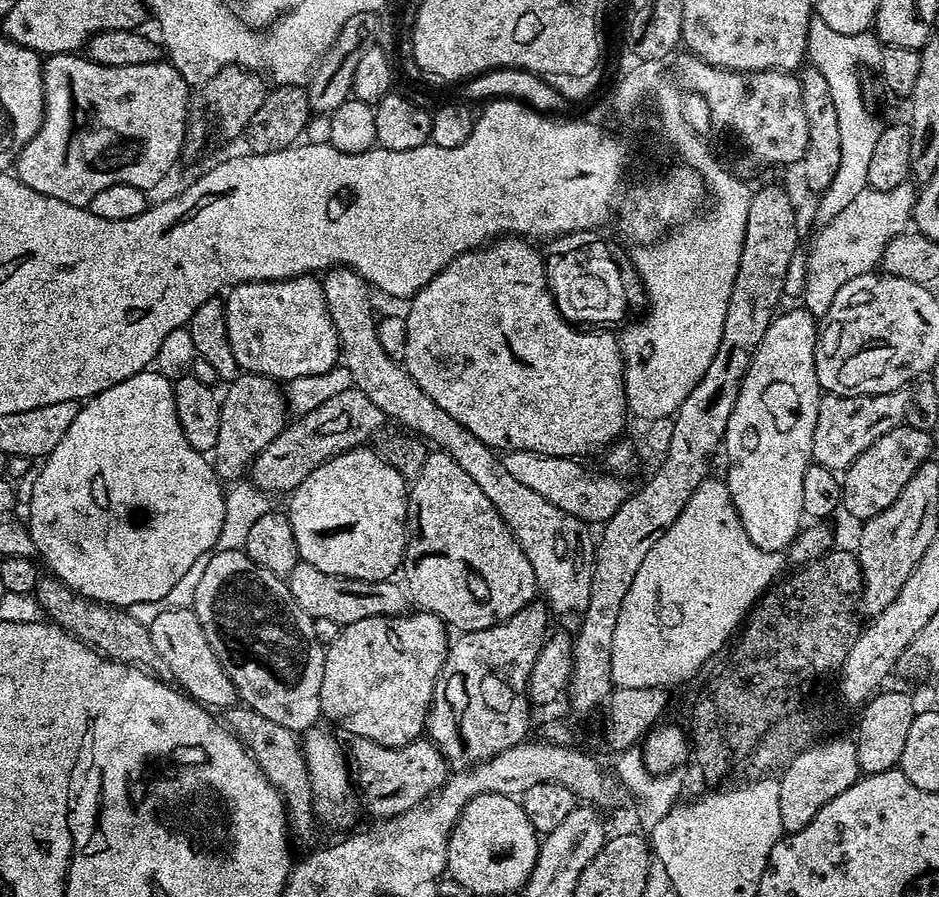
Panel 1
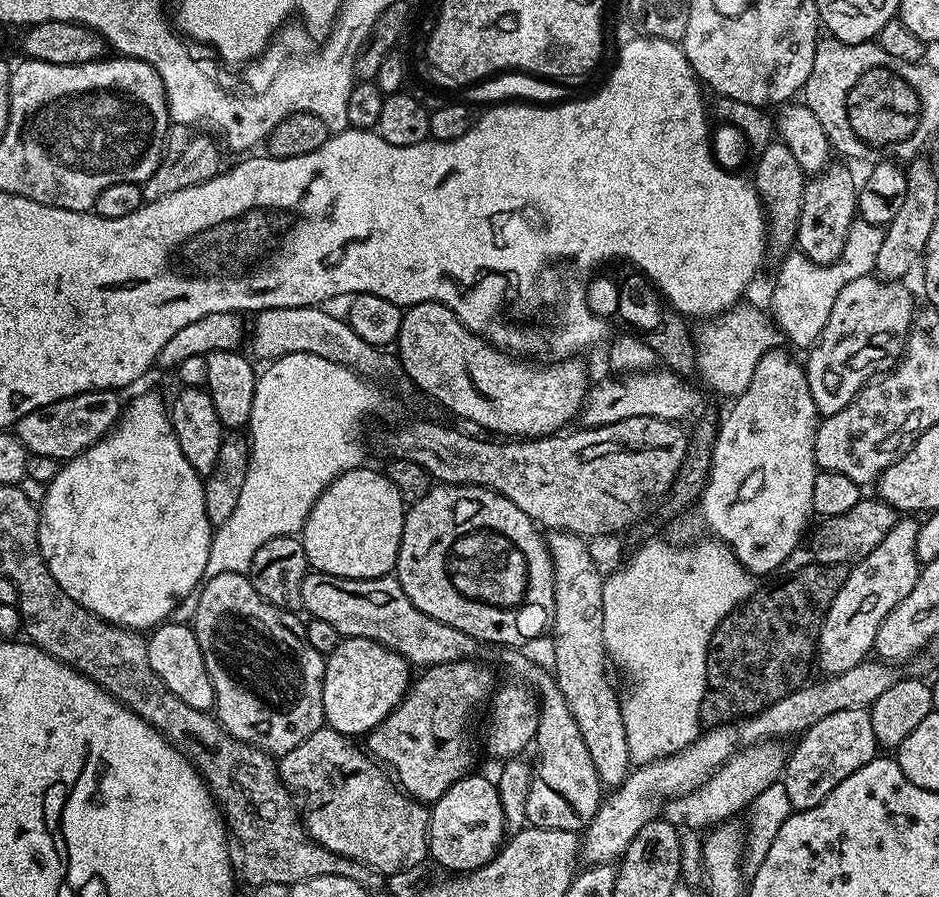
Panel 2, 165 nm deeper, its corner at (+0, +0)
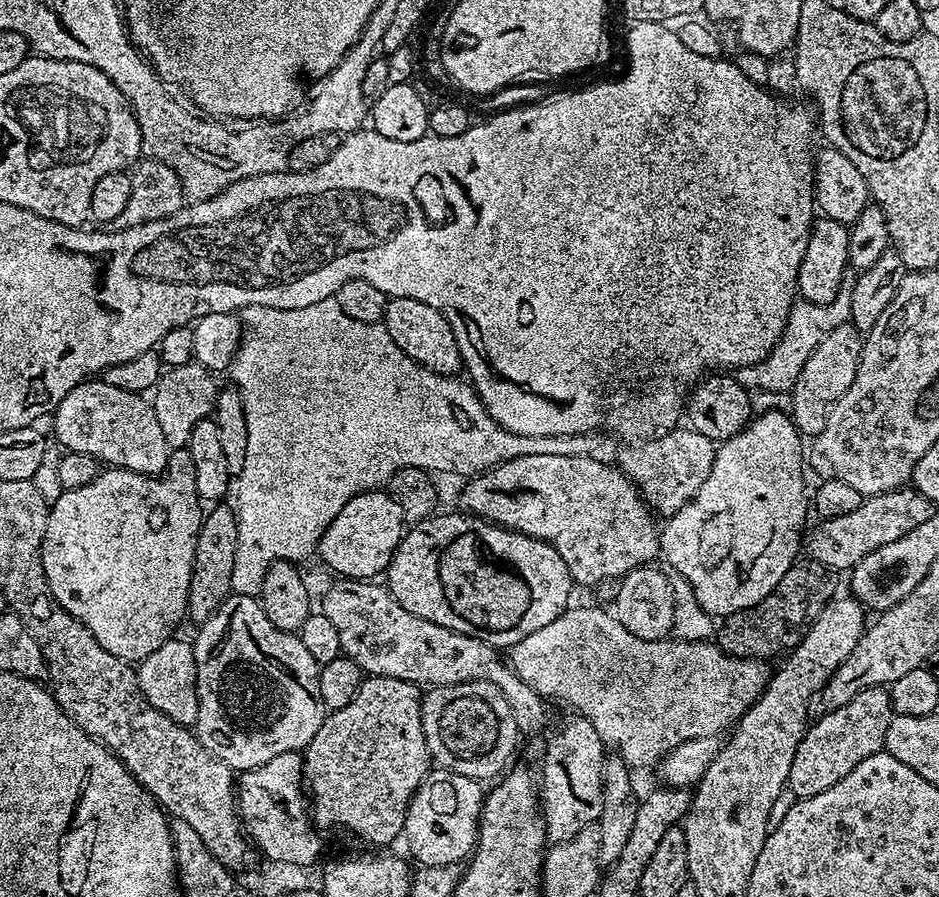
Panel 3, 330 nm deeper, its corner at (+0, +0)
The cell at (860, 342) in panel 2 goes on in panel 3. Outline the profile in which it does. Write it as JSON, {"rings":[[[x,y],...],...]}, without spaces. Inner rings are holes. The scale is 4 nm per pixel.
{"rings":[[[851,322],[837,323],[818,342],[814,354],[806,358],[806,366],[798,374],[794,386],[790,390],[792,409],[790,415],[793,424],[805,437],[816,436],[826,427],[826,422],[834,410],[834,406],[850,390],[850,382],[854,382],[854,374],[860,365],[860,349],[862,332]]]}

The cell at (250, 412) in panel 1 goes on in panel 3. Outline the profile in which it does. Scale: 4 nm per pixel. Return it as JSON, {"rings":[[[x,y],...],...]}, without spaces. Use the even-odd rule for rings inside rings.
{"rings":[[[216,502],[203,513],[200,529],[196,535],[196,549],[192,563],[192,577],[188,583],[187,619],[195,622],[209,620],[222,601],[232,592],[232,570],[238,542],[236,509],[231,503]]]}

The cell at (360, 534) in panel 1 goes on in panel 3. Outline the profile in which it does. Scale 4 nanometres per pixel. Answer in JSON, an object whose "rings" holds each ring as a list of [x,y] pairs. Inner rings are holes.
{"rings":[[[387,491],[363,492],[350,498],[350,502],[342,506],[334,522],[330,522],[320,539],[318,556],[324,559],[326,567],[337,572],[337,577],[368,582],[379,577],[376,576],[379,572],[380,575],[387,573],[388,564],[392,561],[392,555],[405,531],[406,521],[402,506],[398,506],[398,502],[394,502]]]}

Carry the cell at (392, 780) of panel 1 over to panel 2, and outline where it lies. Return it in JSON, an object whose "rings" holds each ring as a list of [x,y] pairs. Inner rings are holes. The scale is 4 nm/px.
{"rings":[[[327,726],[322,727],[310,734],[310,738],[298,742],[294,750],[279,757],[280,779],[302,809],[302,823],[308,831],[308,837],[334,854],[342,854],[351,860],[369,864],[376,871],[384,873],[385,877],[392,878],[395,872],[416,868],[424,859],[429,859],[430,812],[421,801],[412,799],[398,787],[397,781],[389,775],[385,765],[377,762],[361,745],[359,748],[356,744],[359,743],[355,739],[343,736],[341,732]]]}

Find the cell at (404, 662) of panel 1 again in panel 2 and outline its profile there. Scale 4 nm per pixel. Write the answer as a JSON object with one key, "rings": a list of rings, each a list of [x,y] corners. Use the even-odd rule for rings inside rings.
{"rings":[[[350,636],[341,639],[324,662],[322,706],[325,725],[349,738],[363,737],[404,701],[413,679],[413,669],[402,654],[370,638]]]}

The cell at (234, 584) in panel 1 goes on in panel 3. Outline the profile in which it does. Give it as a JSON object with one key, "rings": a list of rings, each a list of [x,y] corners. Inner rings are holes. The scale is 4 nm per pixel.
{"rings":[[[235,594],[228,595],[216,607],[215,614],[209,620],[203,621],[199,625],[199,628],[200,633],[197,634],[196,640],[194,639],[194,643],[192,644],[194,658],[196,659],[196,693],[198,694],[198,702],[200,703],[194,731],[196,737],[202,742],[204,749],[216,757],[217,760],[223,762],[227,768],[243,774],[252,771],[253,768],[262,766],[266,762],[270,762],[270,758],[278,758],[278,754],[300,752],[307,748],[309,742],[314,738],[314,734],[318,734],[318,730],[322,726],[326,709],[324,703],[320,700],[321,665],[316,664],[314,658],[310,658],[310,653],[306,651],[306,646],[302,646],[299,635],[295,632],[278,630],[278,626],[274,626],[274,622],[270,622],[270,618],[266,618],[266,614],[262,610],[257,597],[238,596]]]}

